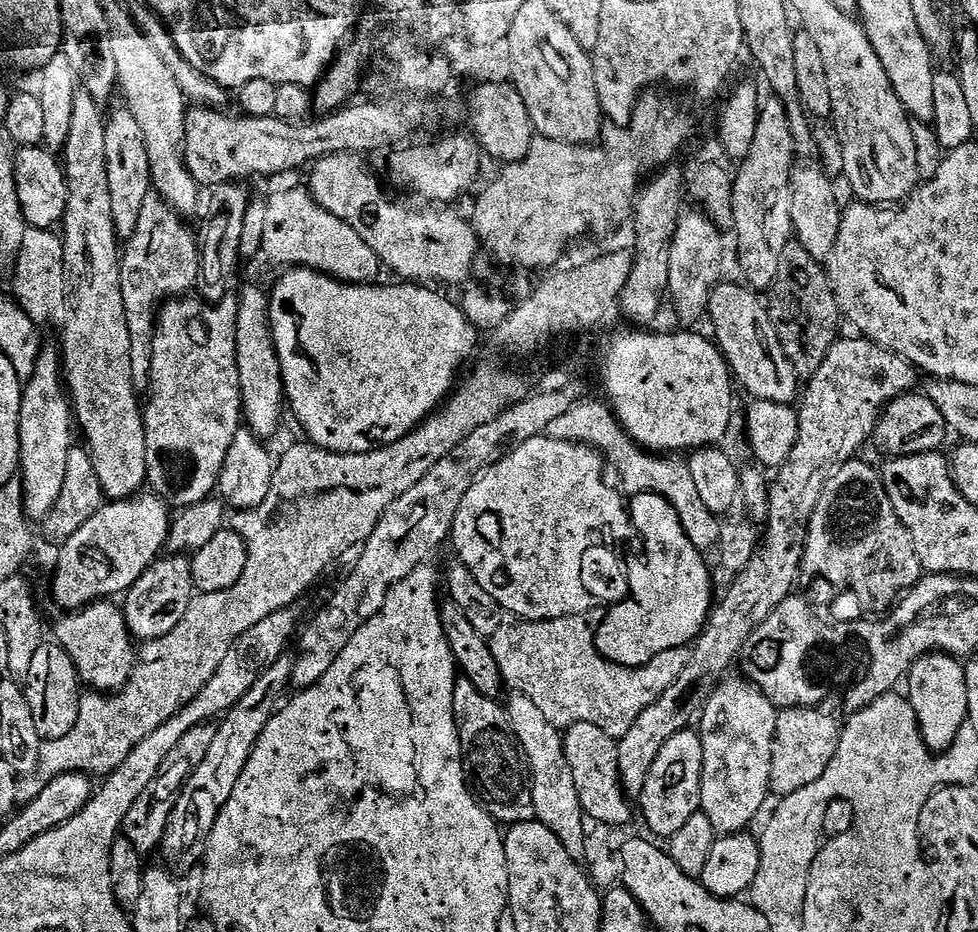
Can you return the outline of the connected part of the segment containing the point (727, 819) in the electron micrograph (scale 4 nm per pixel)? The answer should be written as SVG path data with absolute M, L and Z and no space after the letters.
M725 679L707 700L698 733L703 750L701 768L701 813L706 814L717 835L732 835L747 829L760 808L767 803L772 764L782 752L778 740L778 718L775 705L761 694L760 690L746 680Z

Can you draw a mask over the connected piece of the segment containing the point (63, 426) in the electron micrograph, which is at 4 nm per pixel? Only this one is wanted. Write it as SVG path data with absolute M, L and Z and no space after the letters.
M45 345L38 355L35 370L30 379L25 381L21 391L18 482L25 515L32 522L45 519L55 506L65 480L67 458L75 445L74 420L62 385L61 372L62 358L59 349Z

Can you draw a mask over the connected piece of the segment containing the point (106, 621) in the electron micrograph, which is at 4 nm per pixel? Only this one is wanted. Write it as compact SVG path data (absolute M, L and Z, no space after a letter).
M106 600L97 601L77 614L69 615L68 619L57 624L54 636L55 641L71 656L81 681L88 682L89 687L100 692L123 689L136 665L133 641L123 611L112 604Z

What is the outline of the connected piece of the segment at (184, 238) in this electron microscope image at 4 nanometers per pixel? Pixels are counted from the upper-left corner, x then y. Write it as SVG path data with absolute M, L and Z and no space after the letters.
M149 192L139 208L138 222L135 232L125 241L124 253L120 262L120 290L123 294L124 309L131 317L142 316L153 310L167 298L183 295L191 291L199 274L200 246L196 237L186 228L181 215L172 210L160 196Z

